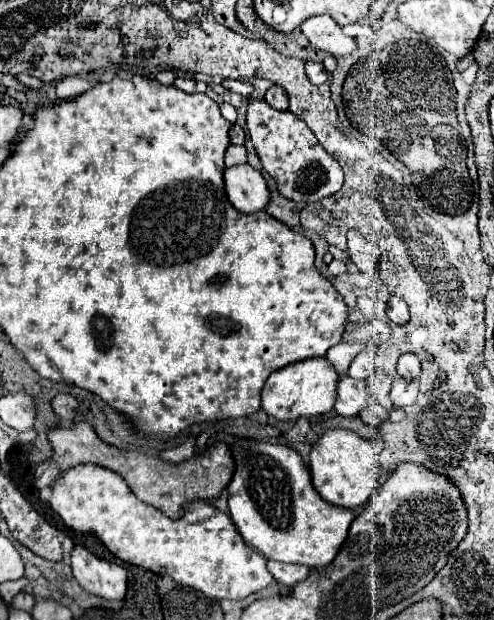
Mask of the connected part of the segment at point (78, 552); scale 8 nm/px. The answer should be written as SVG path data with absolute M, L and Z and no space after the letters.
M76 545L72 551L72 573L78 583L102 597L102 599L124 599L128 589L128 573L116 563L108 563L92 555L86 547Z

